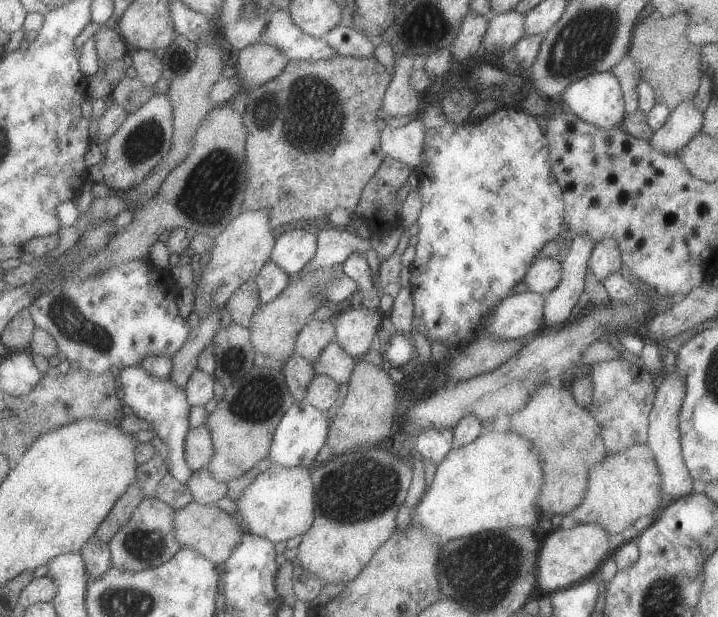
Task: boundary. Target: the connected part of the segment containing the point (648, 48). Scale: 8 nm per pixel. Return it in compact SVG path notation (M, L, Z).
M678 12L669 17L650 15L640 19L635 25L629 54L639 66L642 80L652 85L657 102L666 102L673 109L683 100L691 99L702 77L700 66L700 48L686 40L690 16Z

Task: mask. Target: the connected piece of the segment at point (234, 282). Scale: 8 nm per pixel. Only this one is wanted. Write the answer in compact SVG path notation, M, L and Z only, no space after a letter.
M246 212L234 220L224 234L215 238L212 262L203 268L200 286L196 289L195 312L204 318L214 310L225 308L239 288L249 280L257 279L272 261L272 252L276 250L283 231L272 224L270 212Z

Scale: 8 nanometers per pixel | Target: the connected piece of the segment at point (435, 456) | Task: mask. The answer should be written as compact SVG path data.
M435 428L422 430L416 437L415 449L422 459L438 466L454 446L453 428Z

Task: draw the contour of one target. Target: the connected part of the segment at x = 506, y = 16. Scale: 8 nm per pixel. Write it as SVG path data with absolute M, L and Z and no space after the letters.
M511 10L499 15L492 14L488 32L484 34L485 50L495 55L510 50L524 37L526 14Z

